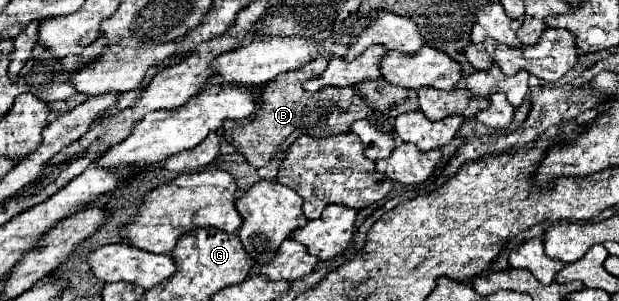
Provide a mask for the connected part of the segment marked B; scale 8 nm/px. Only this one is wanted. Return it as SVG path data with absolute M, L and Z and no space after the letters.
M315 58L307 66L291 72L279 74L273 82L268 82L261 88L259 94L259 108L255 114L243 118L243 120L227 120L223 124L223 136L229 144L233 144L245 158L261 168L267 166L271 158L275 158L279 152L283 152L295 138L301 134L315 136L315 138L327 138L333 134L343 134L351 130L351 124L355 120L371 120L381 132L393 134L395 128L391 120L373 110L365 98L355 90L355 86L323 86L319 92L307 92L305 84L318 78L327 68L327 58Z

